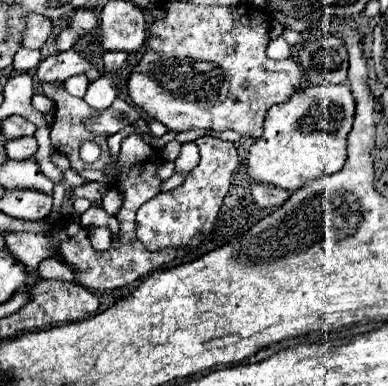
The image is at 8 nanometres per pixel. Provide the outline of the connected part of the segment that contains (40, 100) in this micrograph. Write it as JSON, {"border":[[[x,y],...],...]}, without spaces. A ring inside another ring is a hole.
{"border":[[[34,94],[32,97],[32,104],[36,110],[43,112],[43,114],[47,114],[47,112],[51,112],[51,110],[53,110],[51,100],[43,94]]]}

